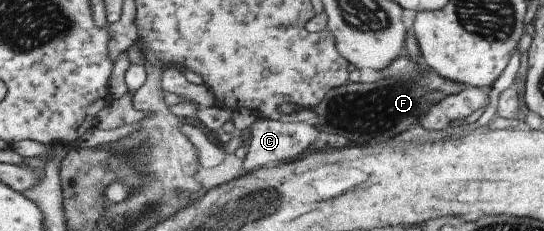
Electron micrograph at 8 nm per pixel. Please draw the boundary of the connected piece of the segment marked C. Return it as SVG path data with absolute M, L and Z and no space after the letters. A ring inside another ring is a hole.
M256 119L250 124L247 153L242 159L241 169L236 177L245 175L253 169L271 167L277 163L295 160L308 151L311 141L317 137L317 127L311 127L309 122L280 122L269 119Z

